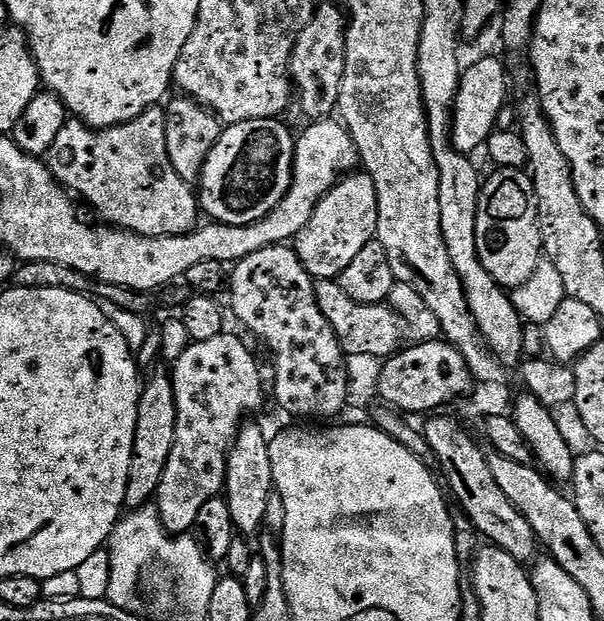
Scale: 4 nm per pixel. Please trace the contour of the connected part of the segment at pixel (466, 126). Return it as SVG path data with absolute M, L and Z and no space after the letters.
M483 57L462 70L455 107L451 114L451 141L459 153L475 155L496 132L507 101L507 69L495 57Z

